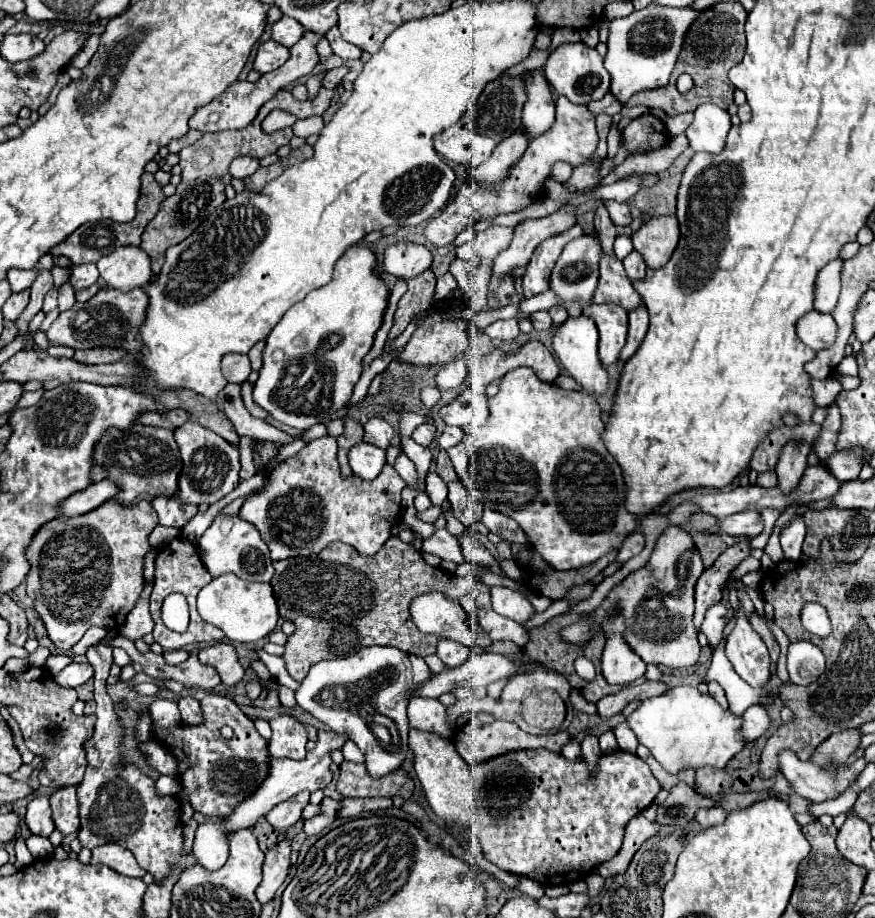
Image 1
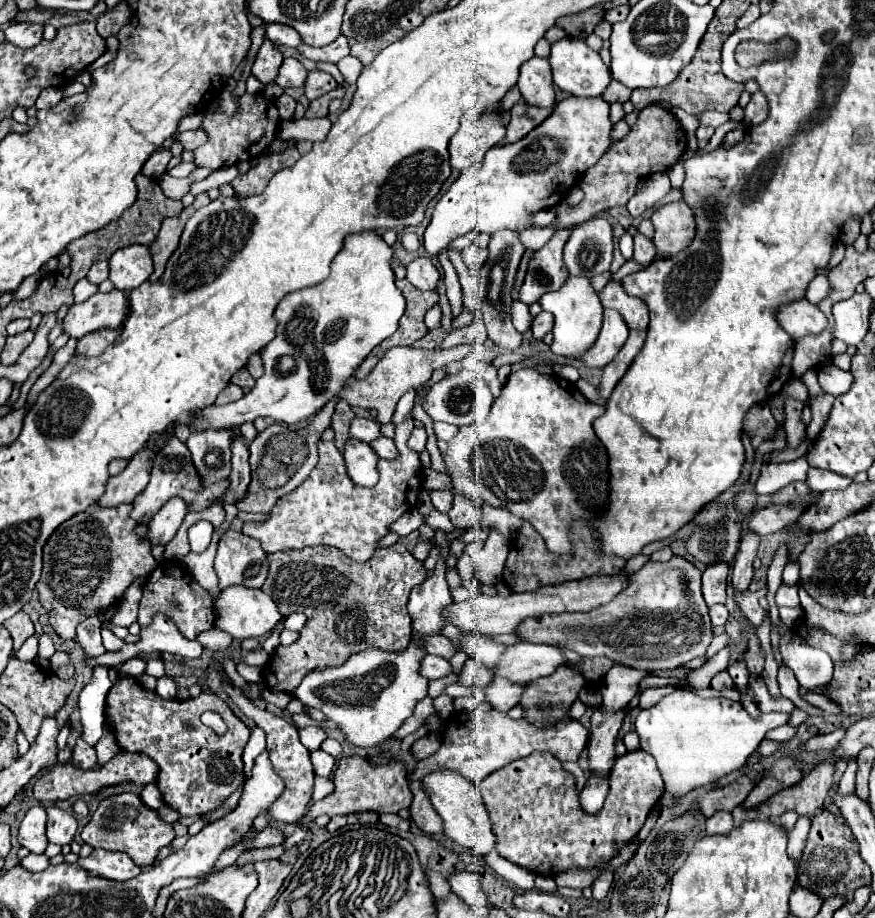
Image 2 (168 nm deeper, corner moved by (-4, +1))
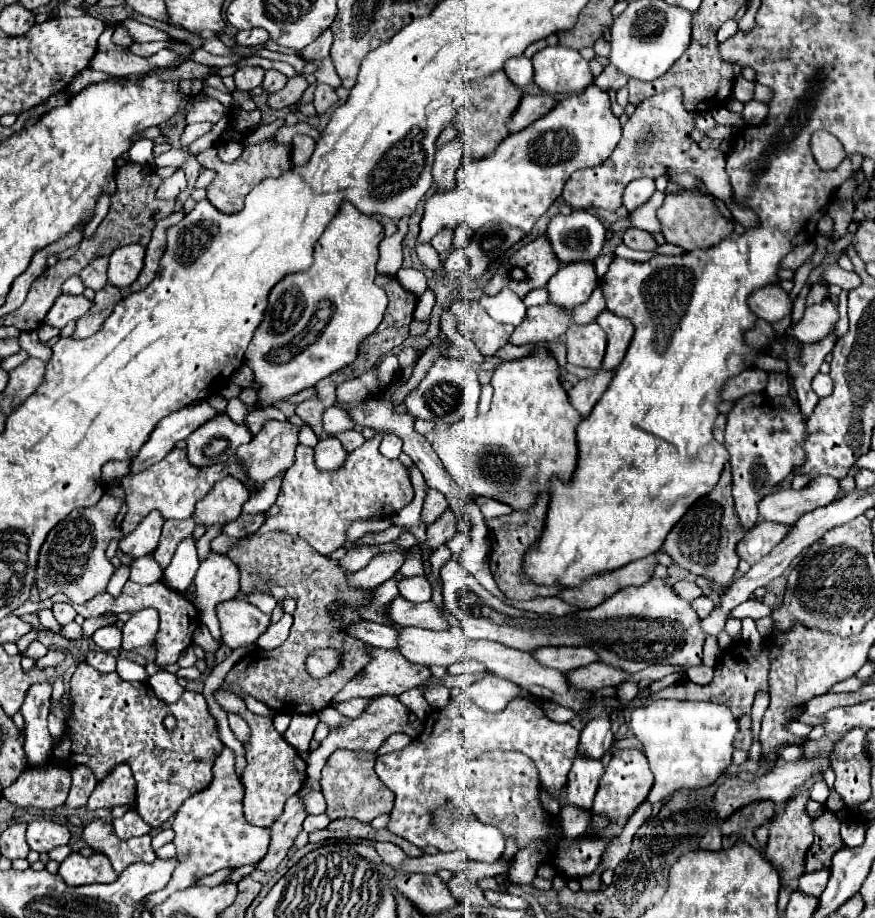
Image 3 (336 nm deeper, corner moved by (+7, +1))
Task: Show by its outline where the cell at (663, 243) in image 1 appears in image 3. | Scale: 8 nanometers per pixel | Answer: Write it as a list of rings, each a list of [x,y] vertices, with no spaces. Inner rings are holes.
[[[679,190],[667,194],[657,216],[663,226],[663,236],[667,238],[667,242],[677,244],[687,252],[695,248],[711,248],[713,244],[719,244],[723,236],[729,236],[733,232],[731,218],[723,216],[713,198],[703,190]]]

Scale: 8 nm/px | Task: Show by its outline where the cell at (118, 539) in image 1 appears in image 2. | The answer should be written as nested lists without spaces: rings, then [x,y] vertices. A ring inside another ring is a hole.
[[[120,504],[114,508],[98,508],[98,518],[90,518],[90,514],[80,512],[78,516],[72,516],[70,520],[66,520],[66,524],[60,524],[54,530],[54,534],[48,538],[44,546],[42,578],[36,584],[36,590],[40,596],[40,604],[46,608],[50,616],[52,628],[62,640],[76,638],[76,628],[80,622],[120,602],[128,586],[136,580],[136,576],[146,576],[150,570],[156,568],[156,560],[150,552],[150,542],[136,534],[136,528],[142,522],[130,518],[130,510],[132,510],[132,504]]]

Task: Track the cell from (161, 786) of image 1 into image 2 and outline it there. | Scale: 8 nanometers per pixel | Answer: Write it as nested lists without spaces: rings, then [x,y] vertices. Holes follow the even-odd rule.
[[[156,782],[148,784],[148,786],[140,792],[140,798],[142,798],[142,802],[144,802],[146,806],[150,806],[150,808],[154,808],[154,810],[158,810],[158,808],[166,806],[166,802],[162,800],[162,794],[160,794],[160,790],[158,790],[158,784],[156,784]]]

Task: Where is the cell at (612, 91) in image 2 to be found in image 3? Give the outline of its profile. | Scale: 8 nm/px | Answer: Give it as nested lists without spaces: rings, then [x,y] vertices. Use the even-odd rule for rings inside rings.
[[[605,66],[605,70],[595,78],[595,84],[603,90],[619,90],[627,84],[627,74],[619,72],[615,66]]]

